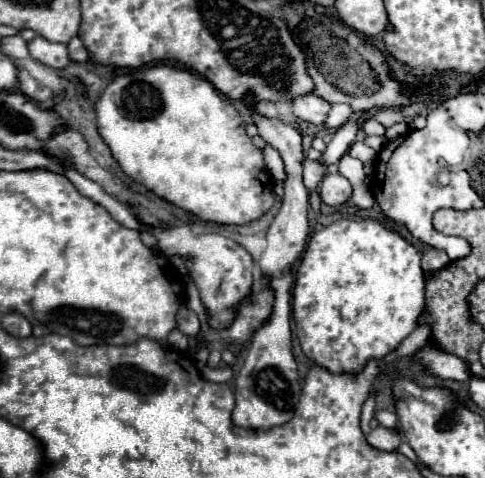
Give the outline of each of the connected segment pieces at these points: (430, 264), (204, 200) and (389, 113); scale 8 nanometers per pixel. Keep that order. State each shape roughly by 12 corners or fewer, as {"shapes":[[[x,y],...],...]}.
{"shapes":[[[441,249],[423,253],[423,271],[439,271],[449,263]],[[171,65],[107,85],[97,129],[157,197],[219,225],[267,213],[263,151]],[[381,109],[375,119],[385,127],[401,121],[397,109]]]}

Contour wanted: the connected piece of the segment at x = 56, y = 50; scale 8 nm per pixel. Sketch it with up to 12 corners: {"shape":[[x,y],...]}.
{"shape":[[43,37],[29,43],[33,59],[53,69],[71,63],[67,45]]}

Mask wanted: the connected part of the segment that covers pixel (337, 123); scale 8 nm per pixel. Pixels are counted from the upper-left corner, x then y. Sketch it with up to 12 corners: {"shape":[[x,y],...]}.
{"shape":[[333,105],[325,119],[327,129],[339,129],[353,117],[349,105]]}

